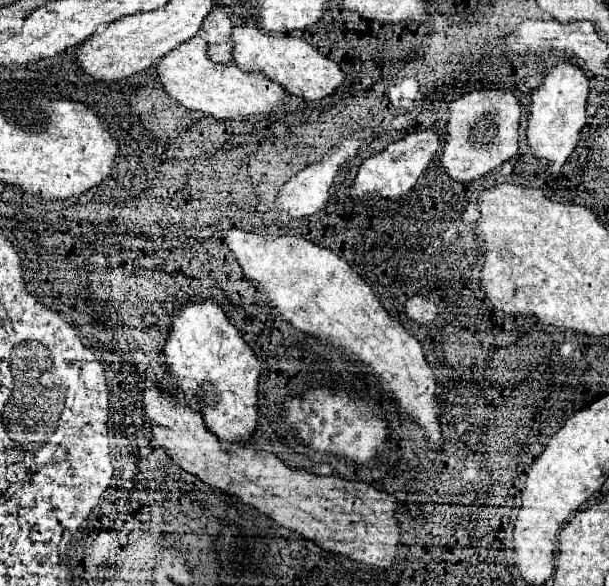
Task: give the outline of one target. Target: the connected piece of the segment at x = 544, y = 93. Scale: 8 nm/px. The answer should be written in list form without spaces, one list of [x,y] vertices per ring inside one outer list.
[[[559,62],[543,78],[541,86],[531,96],[531,118],[527,126],[527,142],[537,158],[547,160],[553,176],[559,174],[561,166],[579,142],[579,134],[585,126],[585,106],[589,100],[589,78],[575,62]]]

